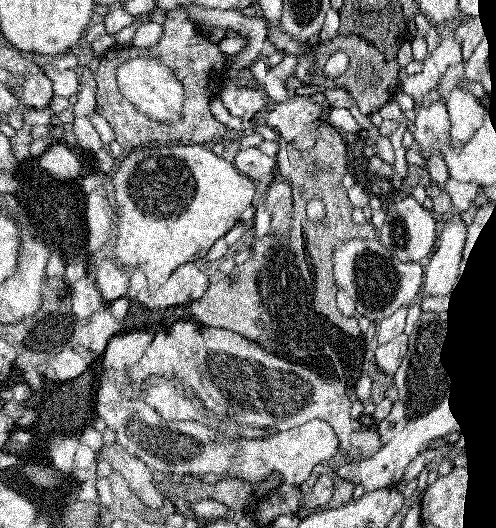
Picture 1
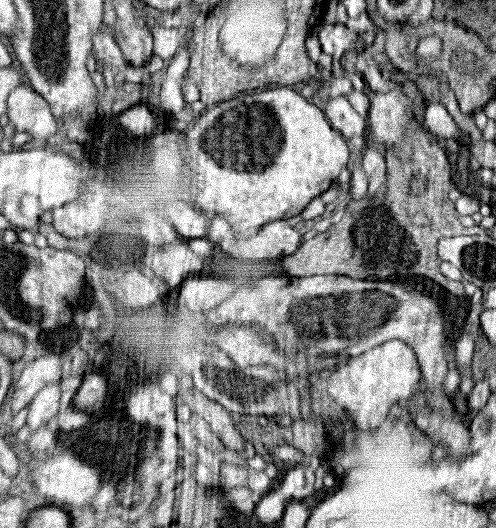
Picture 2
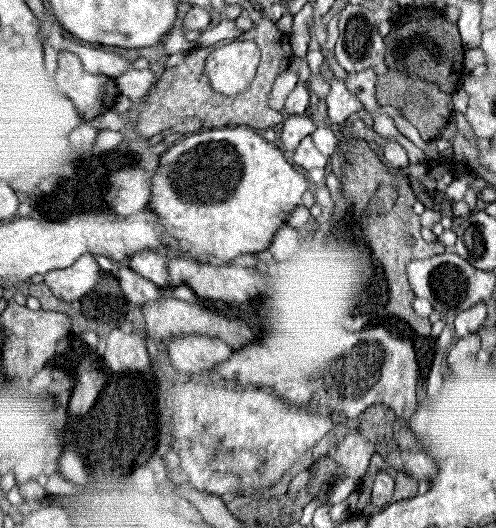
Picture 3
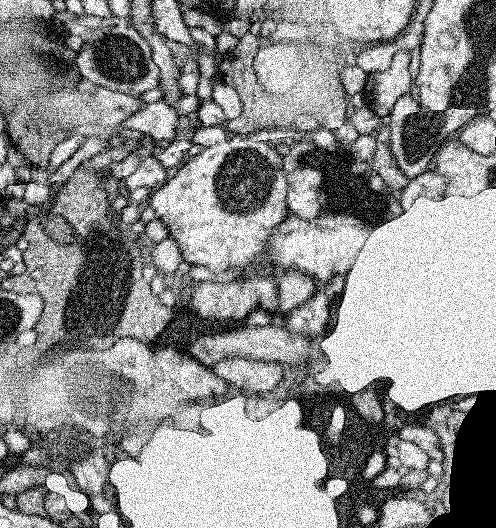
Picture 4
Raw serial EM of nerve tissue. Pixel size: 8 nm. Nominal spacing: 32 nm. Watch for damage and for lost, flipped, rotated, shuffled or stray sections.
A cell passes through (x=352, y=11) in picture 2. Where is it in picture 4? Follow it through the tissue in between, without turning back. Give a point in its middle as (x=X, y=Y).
(x=188, y=81)

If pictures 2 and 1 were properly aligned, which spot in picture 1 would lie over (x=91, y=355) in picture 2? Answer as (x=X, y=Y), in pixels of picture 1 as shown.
(x=16, y=418)

